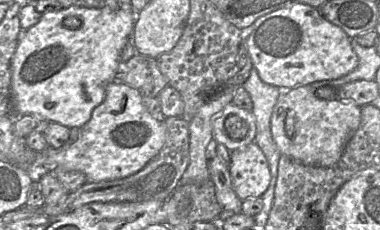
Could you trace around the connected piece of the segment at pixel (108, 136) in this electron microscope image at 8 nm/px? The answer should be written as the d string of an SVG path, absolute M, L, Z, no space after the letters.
M113 81L107 84L104 101L94 108L90 120L82 127L79 138L72 144L67 143L59 149L48 147L42 152L35 152L31 165L25 167L33 181L38 172L49 171L53 168L64 168L83 173L87 182L100 182L128 177L152 160L161 150L165 142L164 121L158 121L147 111L141 92L124 82Z

